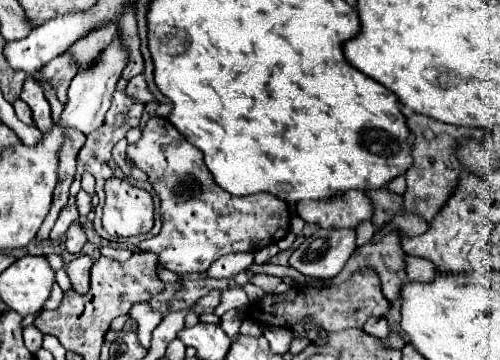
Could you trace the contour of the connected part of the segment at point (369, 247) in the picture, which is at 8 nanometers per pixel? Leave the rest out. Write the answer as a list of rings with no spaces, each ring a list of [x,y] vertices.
[[[391,230],[379,242],[367,242],[367,244],[359,246],[355,250],[355,254],[349,258],[345,270],[331,282],[341,284],[359,268],[373,268],[379,274],[383,294],[387,300],[399,298],[401,286],[407,282],[399,234],[395,230]]]

